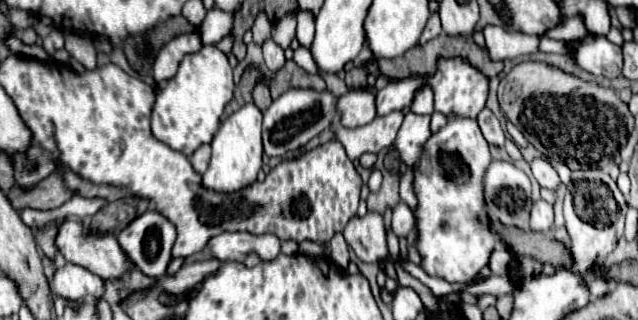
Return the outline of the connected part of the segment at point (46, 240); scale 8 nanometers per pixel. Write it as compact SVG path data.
M52 223L50 227L44 227L44 229L40 229L40 231L36 233L36 237L38 237L38 243L40 243L40 247L42 247L44 255L46 255L46 257L50 257L50 259L54 259L54 257L56 257L56 247L54 247L56 223Z

